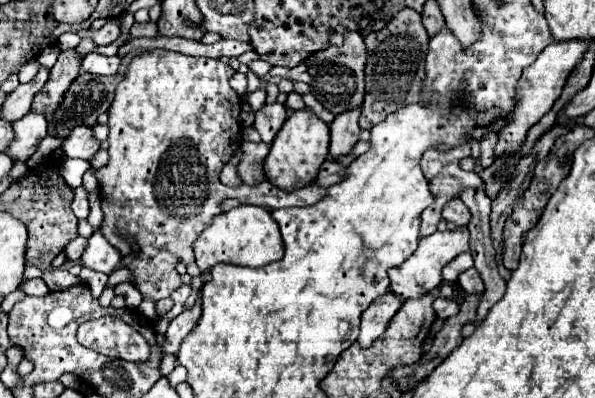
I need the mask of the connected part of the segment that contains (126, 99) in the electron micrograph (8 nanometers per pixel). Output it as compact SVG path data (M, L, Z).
M154 49L136 59L132 59L124 81L116 87L114 103L108 111L110 135L108 135L108 165L96 171L96 179L100 185L100 201L104 221L100 225L100 233L120 251L122 257L132 253L128 241L116 235L118 229L128 229L130 235L138 241L138 255L132 259L128 269L132 271L132 285L142 293L148 301L158 301L170 297L174 289L182 285L180 273L176 271L178 263L190 265L194 261L192 245L198 235L212 223L212 219L220 213L222 201L228 197L252 197L256 205L268 205L272 209L280 207L304 207L322 199L326 193L324 187L310 185L304 189L296 189L292 193L280 191L272 183L260 183L254 187L226 187L220 183L220 171L230 161L234 151L240 147L240 97L228 85L234 69L220 59L200 59L188 57L174 51Z

